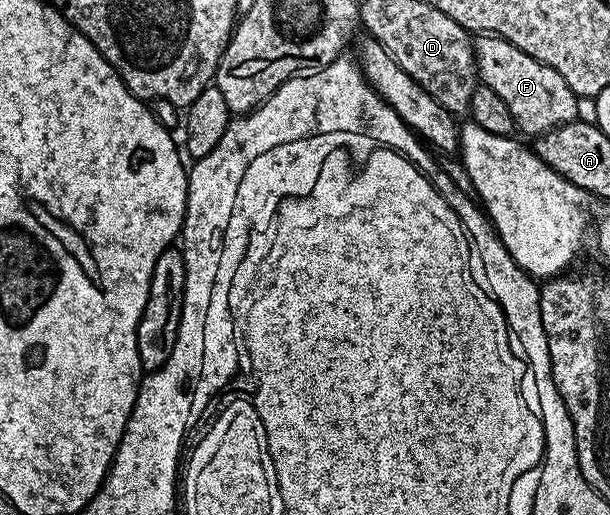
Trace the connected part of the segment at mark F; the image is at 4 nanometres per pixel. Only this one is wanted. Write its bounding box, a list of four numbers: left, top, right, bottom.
[473,34,578,136]

